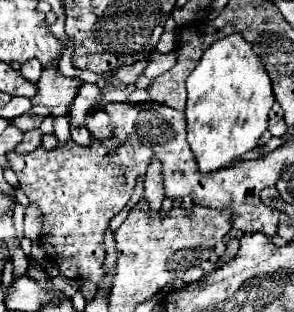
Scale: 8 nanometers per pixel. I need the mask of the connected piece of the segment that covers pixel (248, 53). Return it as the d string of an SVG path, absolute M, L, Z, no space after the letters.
M237 33L209 45L187 77L187 141L201 173L215 173L257 147L269 127L269 109L275 103L269 75L251 45Z

